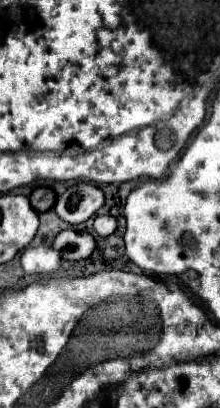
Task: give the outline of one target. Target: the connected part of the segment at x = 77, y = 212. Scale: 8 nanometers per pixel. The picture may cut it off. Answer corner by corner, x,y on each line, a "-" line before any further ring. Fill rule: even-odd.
79,181
71,185
55,201
55,213
69,225
79,225
99,213
105,205
105,195
97,185

